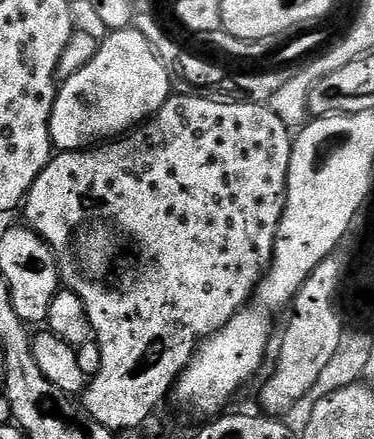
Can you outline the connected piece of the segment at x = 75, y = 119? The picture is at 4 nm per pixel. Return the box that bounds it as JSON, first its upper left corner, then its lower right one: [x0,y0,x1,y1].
[51,26,172,152]

